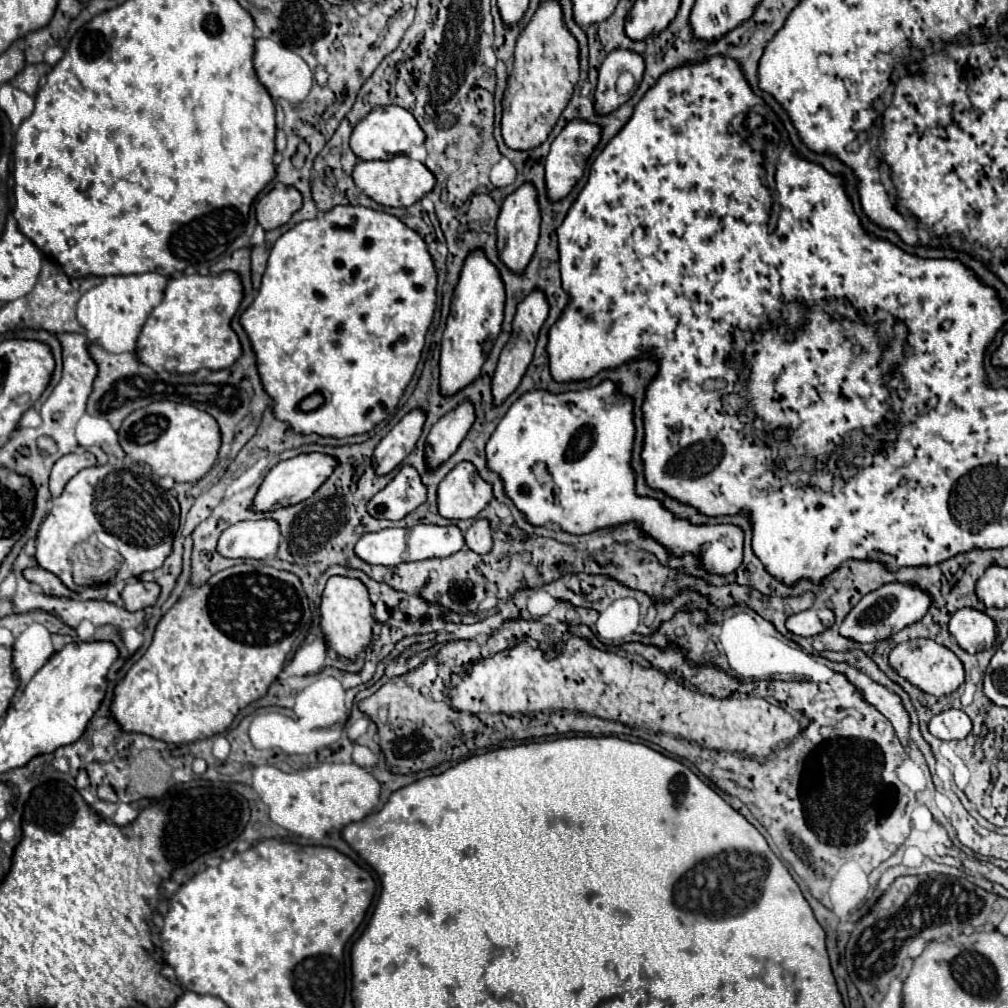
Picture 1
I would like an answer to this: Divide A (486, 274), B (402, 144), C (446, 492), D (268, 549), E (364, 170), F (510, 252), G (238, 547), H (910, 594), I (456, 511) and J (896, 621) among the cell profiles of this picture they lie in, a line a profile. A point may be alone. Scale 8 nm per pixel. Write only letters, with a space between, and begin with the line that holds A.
A
B
C I
D G
E
F
H J

